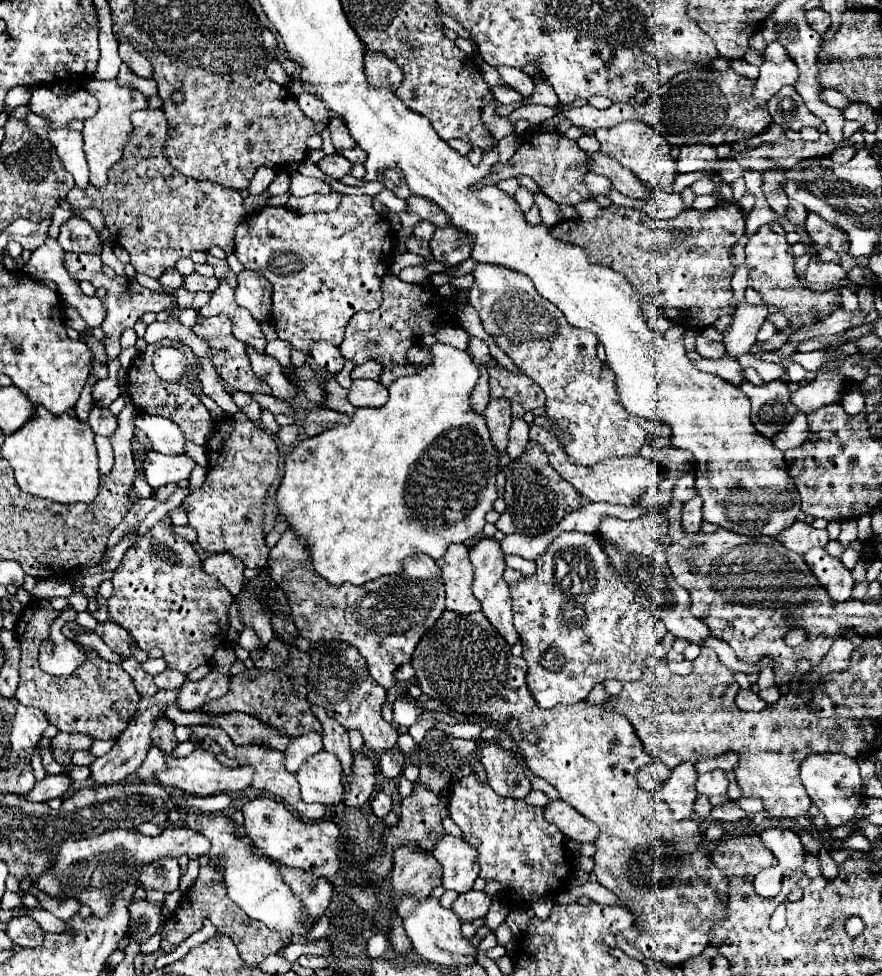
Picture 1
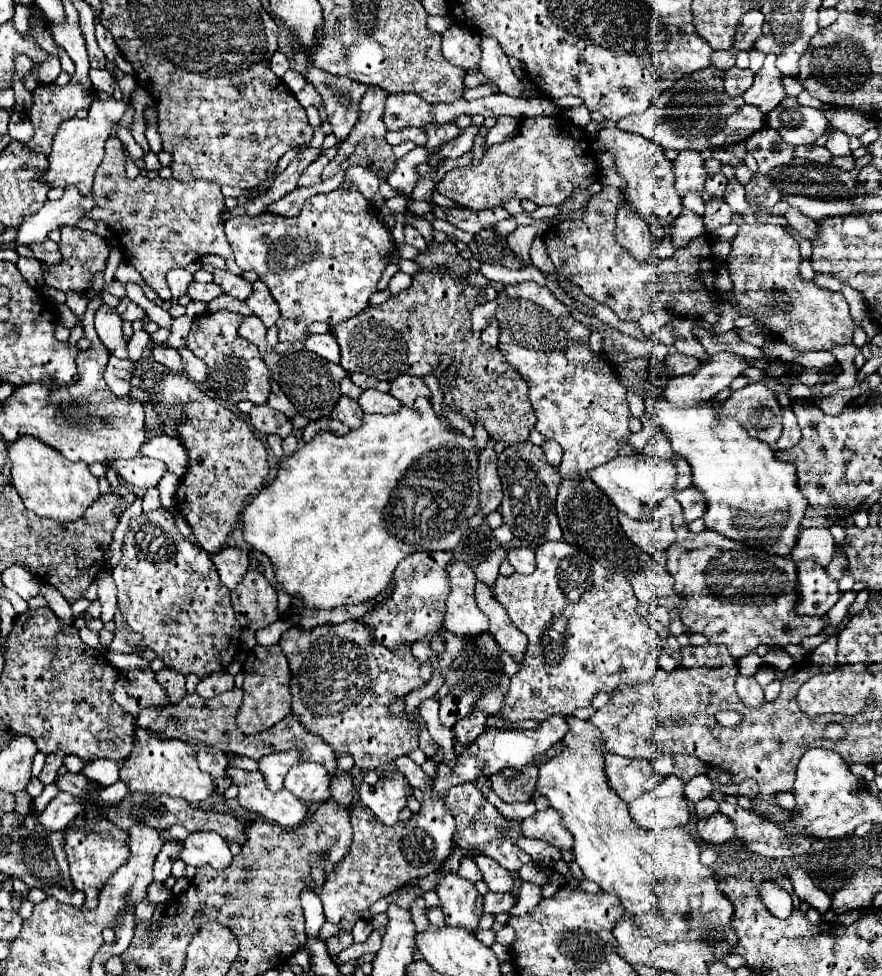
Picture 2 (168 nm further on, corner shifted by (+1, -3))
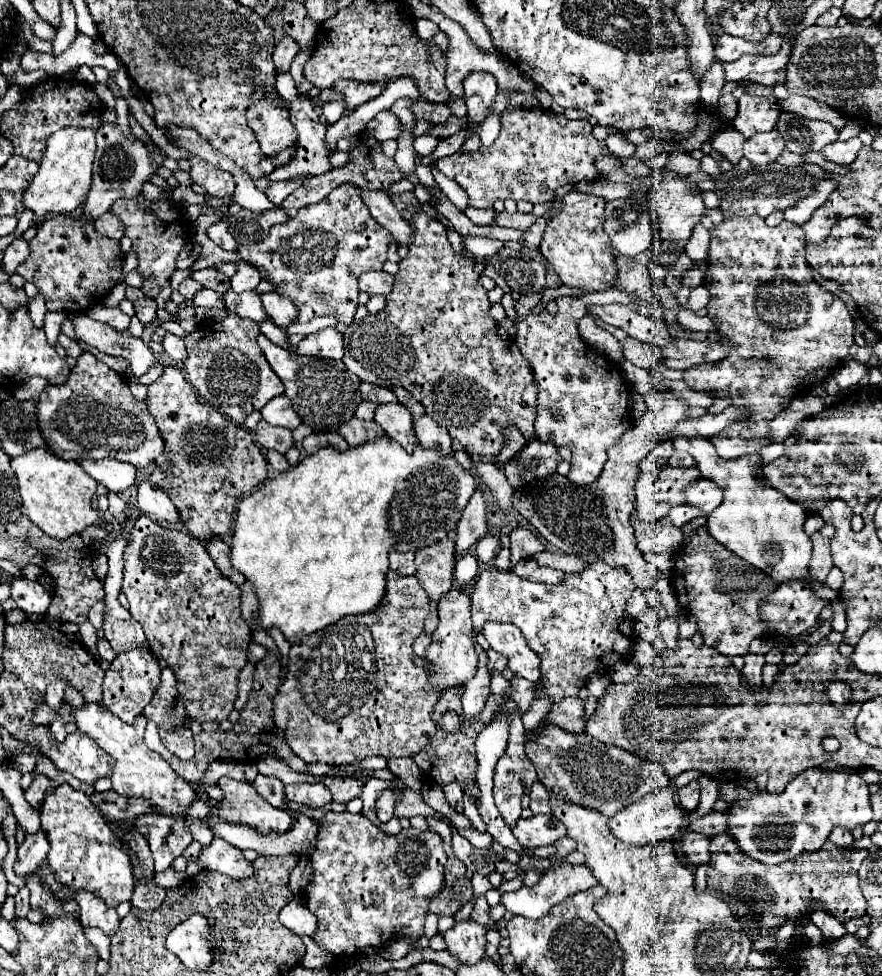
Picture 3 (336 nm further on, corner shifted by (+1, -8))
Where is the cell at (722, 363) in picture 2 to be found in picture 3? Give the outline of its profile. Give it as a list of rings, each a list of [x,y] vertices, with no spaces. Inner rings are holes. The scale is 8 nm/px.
[[[672,390],[666,394],[658,394],[664,402],[660,412],[645,412],[622,436],[622,440],[608,450],[608,462],[598,482],[590,486],[574,486],[566,476],[550,474],[536,484],[530,484],[526,490],[514,490],[512,506],[524,516],[536,532],[566,554],[574,554],[588,564],[604,562],[612,568],[624,568],[636,588],[648,590],[654,586],[660,572],[644,558],[644,554],[636,548],[634,528],[630,522],[634,510],[634,482],[638,476],[638,462],[656,446],[655,435],[663,437],[670,428],[674,428],[680,420],[686,420],[688,406],[680,400]]]

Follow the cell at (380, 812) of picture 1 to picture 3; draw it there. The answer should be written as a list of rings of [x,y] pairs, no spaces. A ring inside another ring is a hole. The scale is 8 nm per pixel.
[[[384,790],[376,800],[376,814],[380,822],[388,822],[394,816],[396,806],[396,790]]]

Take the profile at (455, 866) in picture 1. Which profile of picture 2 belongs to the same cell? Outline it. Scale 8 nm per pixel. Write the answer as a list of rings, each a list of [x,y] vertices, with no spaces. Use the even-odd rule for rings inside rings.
[[[448,871],[438,877],[436,893],[440,897],[446,923],[474,931],[482,917],[482,895],[476,891],[474,883],[462,879],[456,871]]]

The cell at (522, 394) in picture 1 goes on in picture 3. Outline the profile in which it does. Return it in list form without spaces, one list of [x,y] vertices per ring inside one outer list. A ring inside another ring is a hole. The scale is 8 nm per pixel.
[[[418,212],[410,226],[414,236],[408,244],[408,254],[400,262],[396,272],[394,290],[386,298],[386,308],[378,314],[370,314],[360,322],[352,322],[346,336],[344,364],[362,382],[378,386],[400,384],[406,388],[428,412],[428,416],[438,422],[448,434],[462,442],[468,454],[496,456],[502,448],[502,434],[508,424],[522,428],[526,436],[534,436],[536,418],[536,380],[530,362],[520,354],[512,338],[504,340],[496,332],[496,320],[490,316],[488,290],[478,282],[474,272],[474,258],[452,250],[446,228],[430,218],[426,212]]]

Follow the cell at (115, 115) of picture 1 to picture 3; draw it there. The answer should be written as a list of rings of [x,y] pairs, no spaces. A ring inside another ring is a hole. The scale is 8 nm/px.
[[[62,128],[54,132],[48,138],[48,146],[44,152],[44,158],[40,162],[40,168],[30,182],[30,186],[24,190],[22,204],[26,210],[34,212],[32,226],[42,226],[42,220],[46,214],[64,214],[76,210],[80,202],[86,200],[86,194],[90,190],[92,182],[92,160],[94,160],[94,130],[82,130],[82,128]]]

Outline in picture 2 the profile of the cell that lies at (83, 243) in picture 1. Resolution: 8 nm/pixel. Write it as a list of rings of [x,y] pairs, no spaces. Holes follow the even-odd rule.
[[[60,227],[62,239],[60,239],[60,253],[62,253],[62,265],[60,267],[48,267],[48,273],[44,273],[44,279],[48,285],[60,289],[60,291],[78,291],[84,293],[94,277],[96,271],[102,271],[106,267],[108,259],[108,245],[100,235],[94,235],[90,231],[82,231],[78,227]]]

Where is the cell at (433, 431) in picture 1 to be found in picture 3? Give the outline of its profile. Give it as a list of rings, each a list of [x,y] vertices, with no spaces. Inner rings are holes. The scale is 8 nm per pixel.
[[[388,436],[378,438],[374,442],[366,442],[366,444],[358,446],[358,448],[348,448],[346,452],[338,452],[334,448],[322,448],[316,454],[308,456],[306,460],[302,460],[298,466],[292,466],[290,470],[278,474],[276,478],[272,478],[270,482],[262,484],[256,492],[252,492],[250,496],[246,496],[240,502],[238,518],[236,518],[236,524],[234,524],[234,538],[232,538],[230,560],[232,560],[232,566],[238,572],[242,572],[246,576],[246,580],[252,584],[252,588],[256,592],[256,598],[260,602],[260,606],[256,610],[256,616],[254,616],[256,626],[260,630],[266,630],[266,632],[270,628],[278,628],[288,642],[300,644],[300,640],[304,636],[310,636],[316,630],[326,628],[326,626],[338,622],[340,618],[344,618],[348,614],[370,612],[384,596],[384,588],[386,588],[384,576],[388,572],[388,552],[392,548],[394,550],[402,550],[402,552],[420,550],[422,546],[428,546],[430,542],[446,538],[448,530],[452,530],[456,526],[456,522],[458,522],[458,518],[460,518],[460,514],[462,514],[462,510],[468,504],[472,494],[474,494],[474,478],[456,464],[454,456],[442,458],[438,454],[438,450],[422,450],[420,444],[414,448],[412,454],[408,454],[406,450],[402,450],[402,446],[398,446],[398,442],[394,442]],[[428,508],[434,510],[434,520],[426,520],[428,518],[426,516]]]

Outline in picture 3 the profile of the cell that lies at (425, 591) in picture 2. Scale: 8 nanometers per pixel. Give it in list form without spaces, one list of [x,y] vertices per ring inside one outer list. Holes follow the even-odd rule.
[[[438,540],[416,552],[416,578],[422,580],[424,590],[432,602],[438,602],[444,592],[452,588],[454,572],[454,540]]]

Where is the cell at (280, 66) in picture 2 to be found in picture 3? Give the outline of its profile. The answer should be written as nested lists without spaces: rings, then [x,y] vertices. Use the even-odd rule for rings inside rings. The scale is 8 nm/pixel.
[[[284,34],[284,38],[276,44],[274,54],[272,54],[274,66],[286,66],[286,70],[290,70],[290,62],[292,62],[294,56],[298,54],[298,50],[300,50],[298,42],[296,42],[292,36]]]

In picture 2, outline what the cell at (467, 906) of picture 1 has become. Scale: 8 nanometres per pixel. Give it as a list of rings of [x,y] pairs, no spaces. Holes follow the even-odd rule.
[[[488,891],[484,895],[484,915],[498,915],[498,913],[506,913],[510,911],[510,907],[514,905],[512,895],[510,893],[492,893]]]

